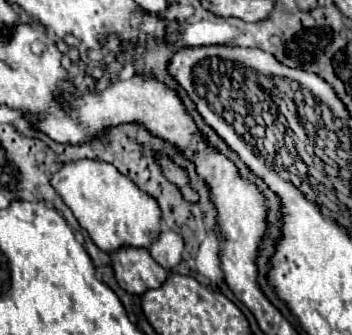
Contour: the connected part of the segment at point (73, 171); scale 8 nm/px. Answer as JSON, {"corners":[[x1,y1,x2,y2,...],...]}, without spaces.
{"corners":[[89,159,65,163,51,177,51,185,73,211,79,225,89,233,93,243,105,253,113,253,123,245,149,247,161,231,161,209,157,201,109,163]]}

